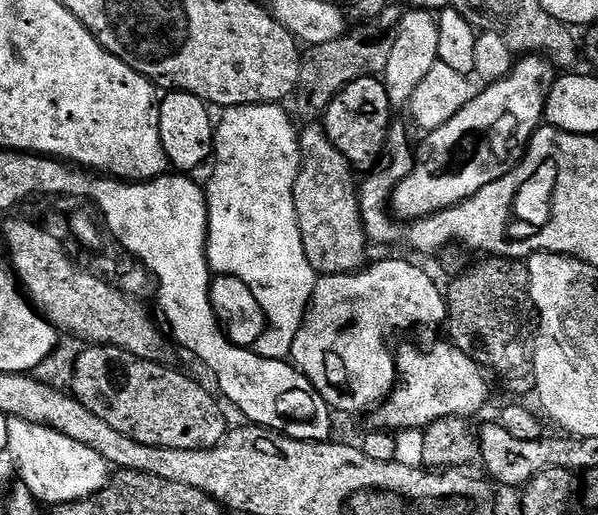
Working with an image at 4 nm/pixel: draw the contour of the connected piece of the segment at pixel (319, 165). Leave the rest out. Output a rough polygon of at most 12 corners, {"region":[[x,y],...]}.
{"region":[[321,123],[298,133],[294,206],[323,276],[363,267],[355,173]]}

